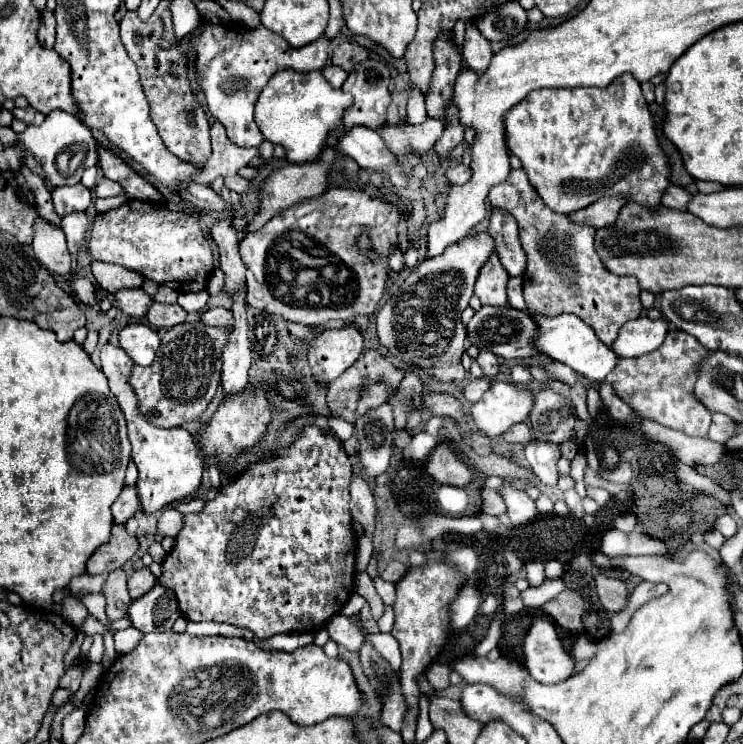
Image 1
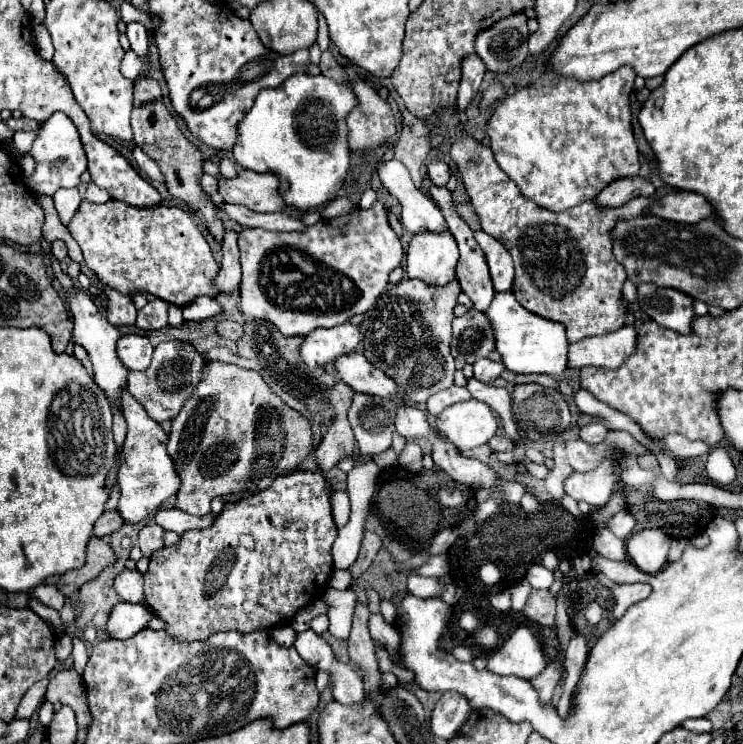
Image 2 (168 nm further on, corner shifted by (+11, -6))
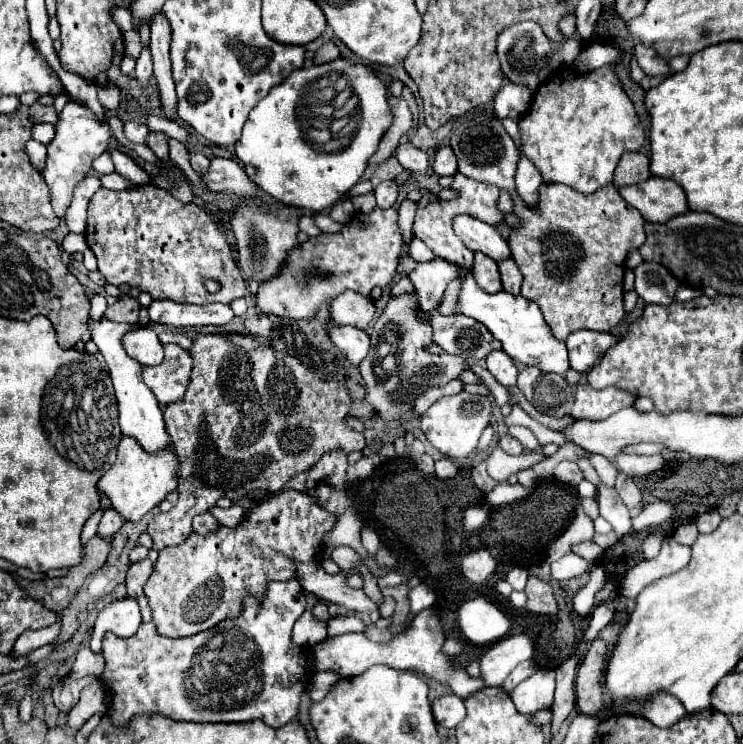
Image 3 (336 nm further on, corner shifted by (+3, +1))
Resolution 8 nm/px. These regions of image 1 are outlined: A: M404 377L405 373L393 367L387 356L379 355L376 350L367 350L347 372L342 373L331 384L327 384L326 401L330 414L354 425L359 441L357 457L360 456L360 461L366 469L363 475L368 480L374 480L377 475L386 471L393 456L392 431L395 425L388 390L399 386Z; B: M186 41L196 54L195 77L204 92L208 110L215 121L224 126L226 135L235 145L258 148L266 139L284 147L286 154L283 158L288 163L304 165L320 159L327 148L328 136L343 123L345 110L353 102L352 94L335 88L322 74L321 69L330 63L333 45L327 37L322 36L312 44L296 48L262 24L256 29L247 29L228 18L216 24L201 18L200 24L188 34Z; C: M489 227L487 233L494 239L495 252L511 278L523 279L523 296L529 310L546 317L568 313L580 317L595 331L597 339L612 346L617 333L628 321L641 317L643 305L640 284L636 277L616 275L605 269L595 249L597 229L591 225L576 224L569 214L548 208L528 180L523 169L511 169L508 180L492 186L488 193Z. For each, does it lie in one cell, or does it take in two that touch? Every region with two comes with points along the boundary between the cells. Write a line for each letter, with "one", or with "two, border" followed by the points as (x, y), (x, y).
A: two, border (388, 402), (382, 402), (369, 409), (354, 424)
B: two, border (320, 70), (300, 72), (283, 68), (267, 81), (254, 108), (254, 120), (263, 138)
C: two, border (490, 210), (506, 211), (515, 220), (519, 243), (526, 257), (522, 277)

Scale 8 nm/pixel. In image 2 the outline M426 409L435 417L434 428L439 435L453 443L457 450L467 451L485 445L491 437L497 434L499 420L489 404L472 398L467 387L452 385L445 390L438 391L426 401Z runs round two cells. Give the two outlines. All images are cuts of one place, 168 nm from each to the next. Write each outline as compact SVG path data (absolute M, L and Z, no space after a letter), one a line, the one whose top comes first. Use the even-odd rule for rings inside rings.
M452 385L445 390L438 391L432 397L429 397L426 401L426 409L428 414L430 413L434 417L439 415L449 406L453 406L454 403L460 403L471 399L471 393L467 390L467 387Z
M477 398L454 403L436 415L434 420L433 426L439 435L461 452L485 445L497 434L499 425L493 408Z

